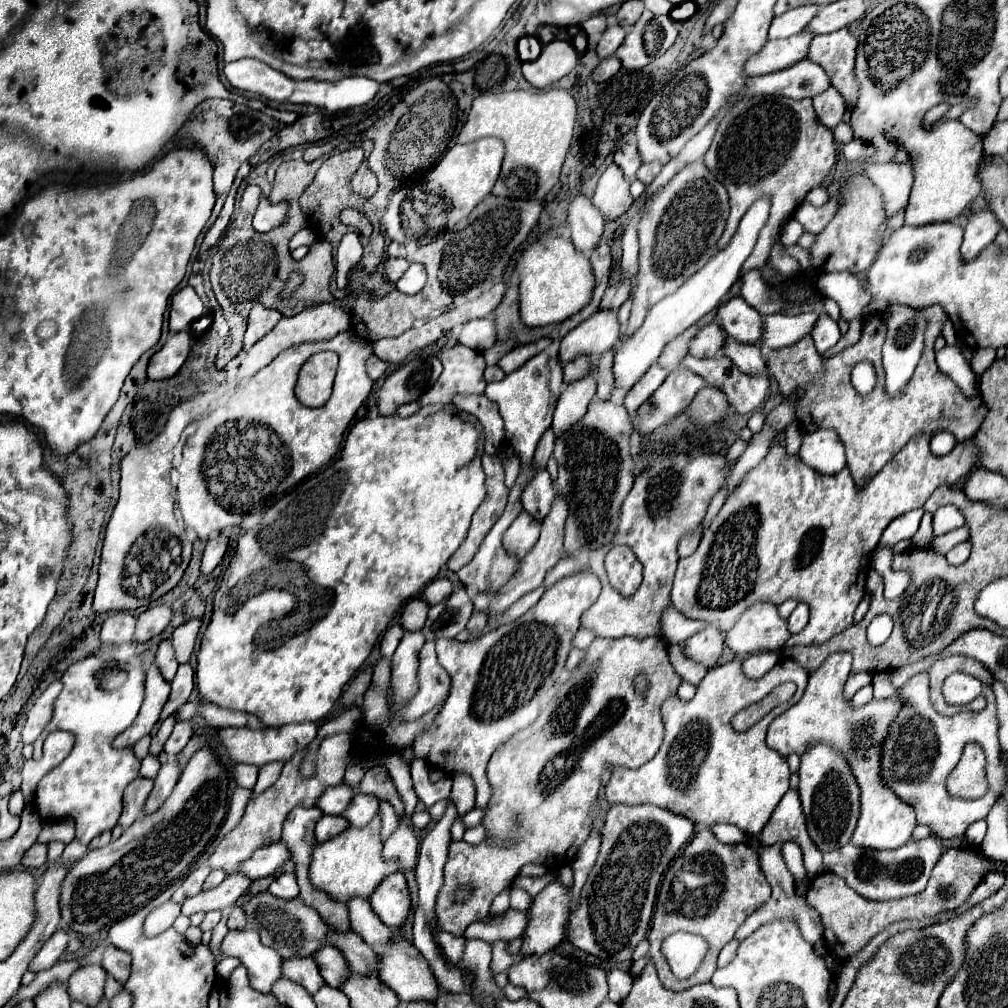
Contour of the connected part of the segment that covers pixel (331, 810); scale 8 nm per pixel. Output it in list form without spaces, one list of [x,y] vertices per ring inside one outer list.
[[[338,784],[338,786],[330,786],[324,790],[324,794],[318,798],[316,806],[324,812],[324,814],[342,814],[344,808],[348,806],[350,798],[352,798],[354,790],[348,784]]]

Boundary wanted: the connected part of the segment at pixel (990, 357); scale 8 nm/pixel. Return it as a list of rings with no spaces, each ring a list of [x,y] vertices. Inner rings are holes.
[[[982,348],[982,350],[978,350],[978,352],[974,354],[972,362],[970,362],[972,372],[978,374],[978,376],[982,376],[984,370],[994,362],[994,358],[996,358],[996,350],[994,350],[994,348]]]

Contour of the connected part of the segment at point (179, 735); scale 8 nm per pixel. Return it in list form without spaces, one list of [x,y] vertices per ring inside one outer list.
[[[192,720],[176,722],[176,726],[174,726],[174,730],[172,730],[170,738],[168,738],[168,742],[164,744],[164,752],[168,756],[176,756],[188,744],[188,740],[190,740],[192,734],[194,734],[192,732]]]

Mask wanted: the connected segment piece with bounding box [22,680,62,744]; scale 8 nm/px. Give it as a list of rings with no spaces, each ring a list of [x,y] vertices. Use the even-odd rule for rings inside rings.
[[[60,680],[52,682],[52,684],[42,692],[42,696],[34,702],[34,706],[30,708],[26,726],[24,726],[24,730],[22,730],[22,740],[24,740],[24,744],[32,744],[32,742],[40,736],[40,732],[44,730],[44,726],[52,720],[54,702],[56,702],[60,690],[62,690],[62,682],[60,682]]]

